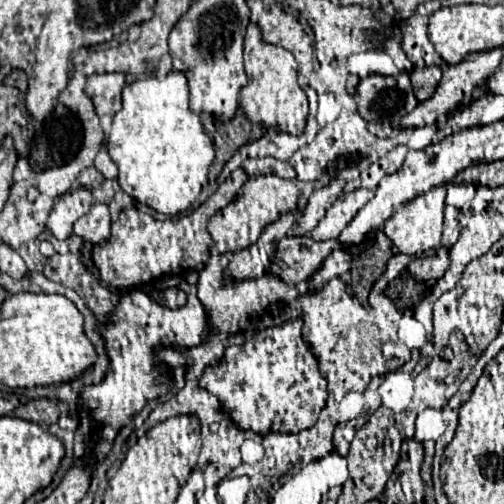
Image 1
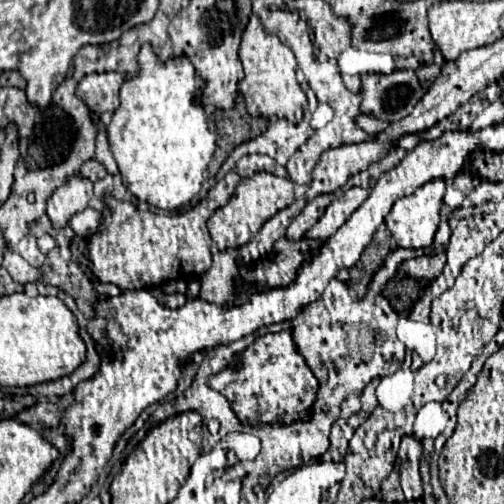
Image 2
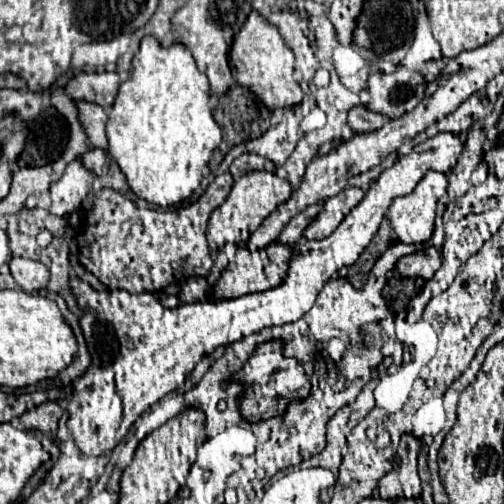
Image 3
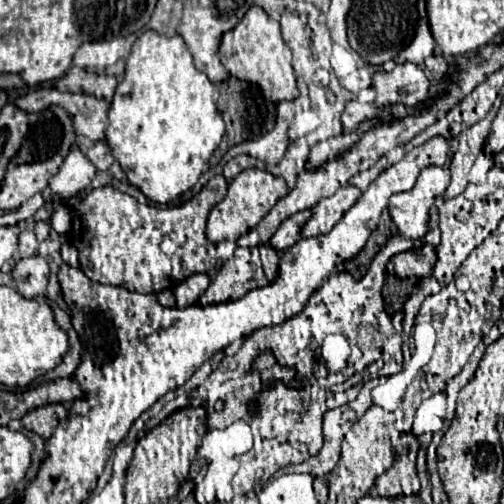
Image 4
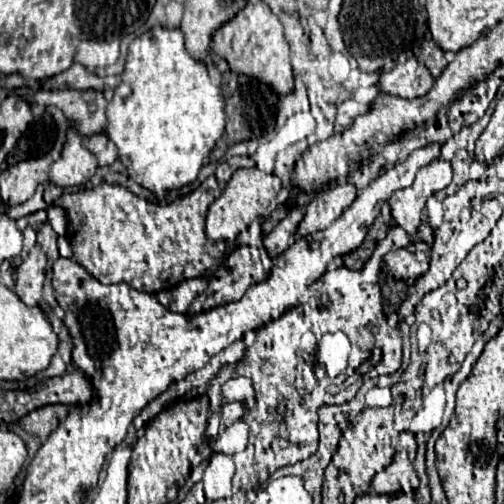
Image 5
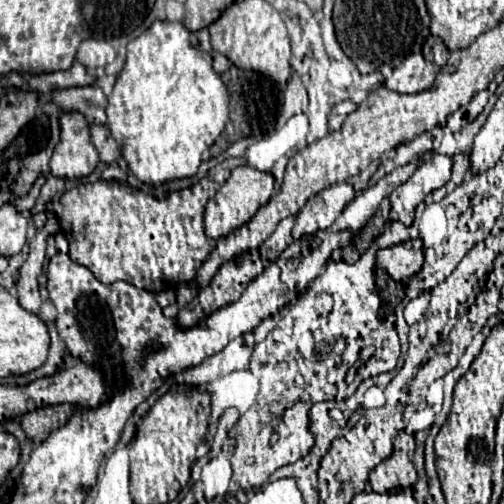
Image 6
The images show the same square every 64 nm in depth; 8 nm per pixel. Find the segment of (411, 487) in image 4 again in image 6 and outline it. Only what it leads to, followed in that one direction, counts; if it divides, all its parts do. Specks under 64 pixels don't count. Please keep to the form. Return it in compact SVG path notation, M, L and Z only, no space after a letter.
M401 430L393 445L392 456L370 472L370 486L374 492L411 488L418 479L414 465L408 456L409 449L416 449L414 436Z

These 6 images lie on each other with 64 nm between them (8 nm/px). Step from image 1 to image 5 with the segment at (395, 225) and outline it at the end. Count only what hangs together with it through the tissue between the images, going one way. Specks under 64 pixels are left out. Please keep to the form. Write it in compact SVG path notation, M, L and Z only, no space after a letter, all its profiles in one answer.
M434 160L428 166L420 168L416 180L410 188L398 190L390 196L388 204L392 208L394 222L404 228L410 236L416 236L418 226L422 224L422 212L426 200L436 192L448 188L452 182L452 168L446 160Z

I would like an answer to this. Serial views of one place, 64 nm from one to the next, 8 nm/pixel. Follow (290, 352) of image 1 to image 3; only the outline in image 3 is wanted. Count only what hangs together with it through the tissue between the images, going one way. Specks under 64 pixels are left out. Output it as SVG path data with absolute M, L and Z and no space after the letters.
M268 340L264 344L258 344L244 368L230 378L244 386L244 392L238 396L238 404L242 418L250 424L282 416L288 410L288 404L292 404L292 400L306 400L310 396L312 384L310 376L304 372L304 366L296 358L288 358L282 352L284 340Z

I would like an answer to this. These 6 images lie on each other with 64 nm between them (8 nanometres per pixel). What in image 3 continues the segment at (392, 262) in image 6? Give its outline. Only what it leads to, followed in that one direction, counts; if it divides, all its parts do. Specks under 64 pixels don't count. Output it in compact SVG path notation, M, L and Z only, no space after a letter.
M430 246L430 248L422 250L422 252L416 252L416 254L400 258L396 268L406 278L424 278L424 280L430 280L438 272L440 260L442 260L440 250Z

